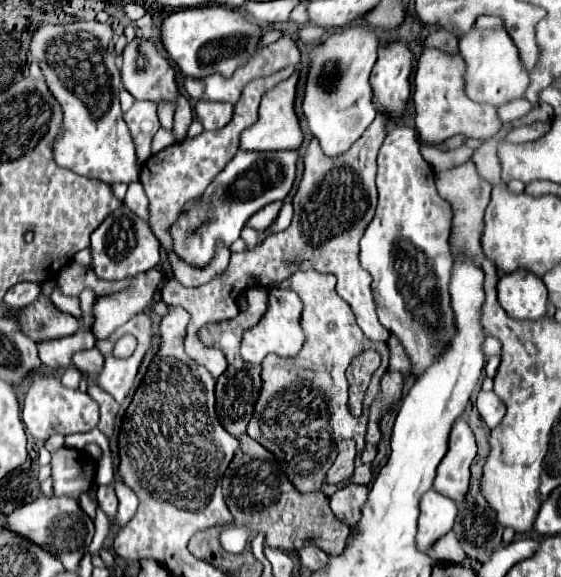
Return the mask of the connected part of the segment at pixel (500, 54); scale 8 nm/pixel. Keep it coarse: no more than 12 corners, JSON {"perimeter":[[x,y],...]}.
{"perimeter":[[507,31],[459,39],[471,101],[501,107],[527,71]]}

